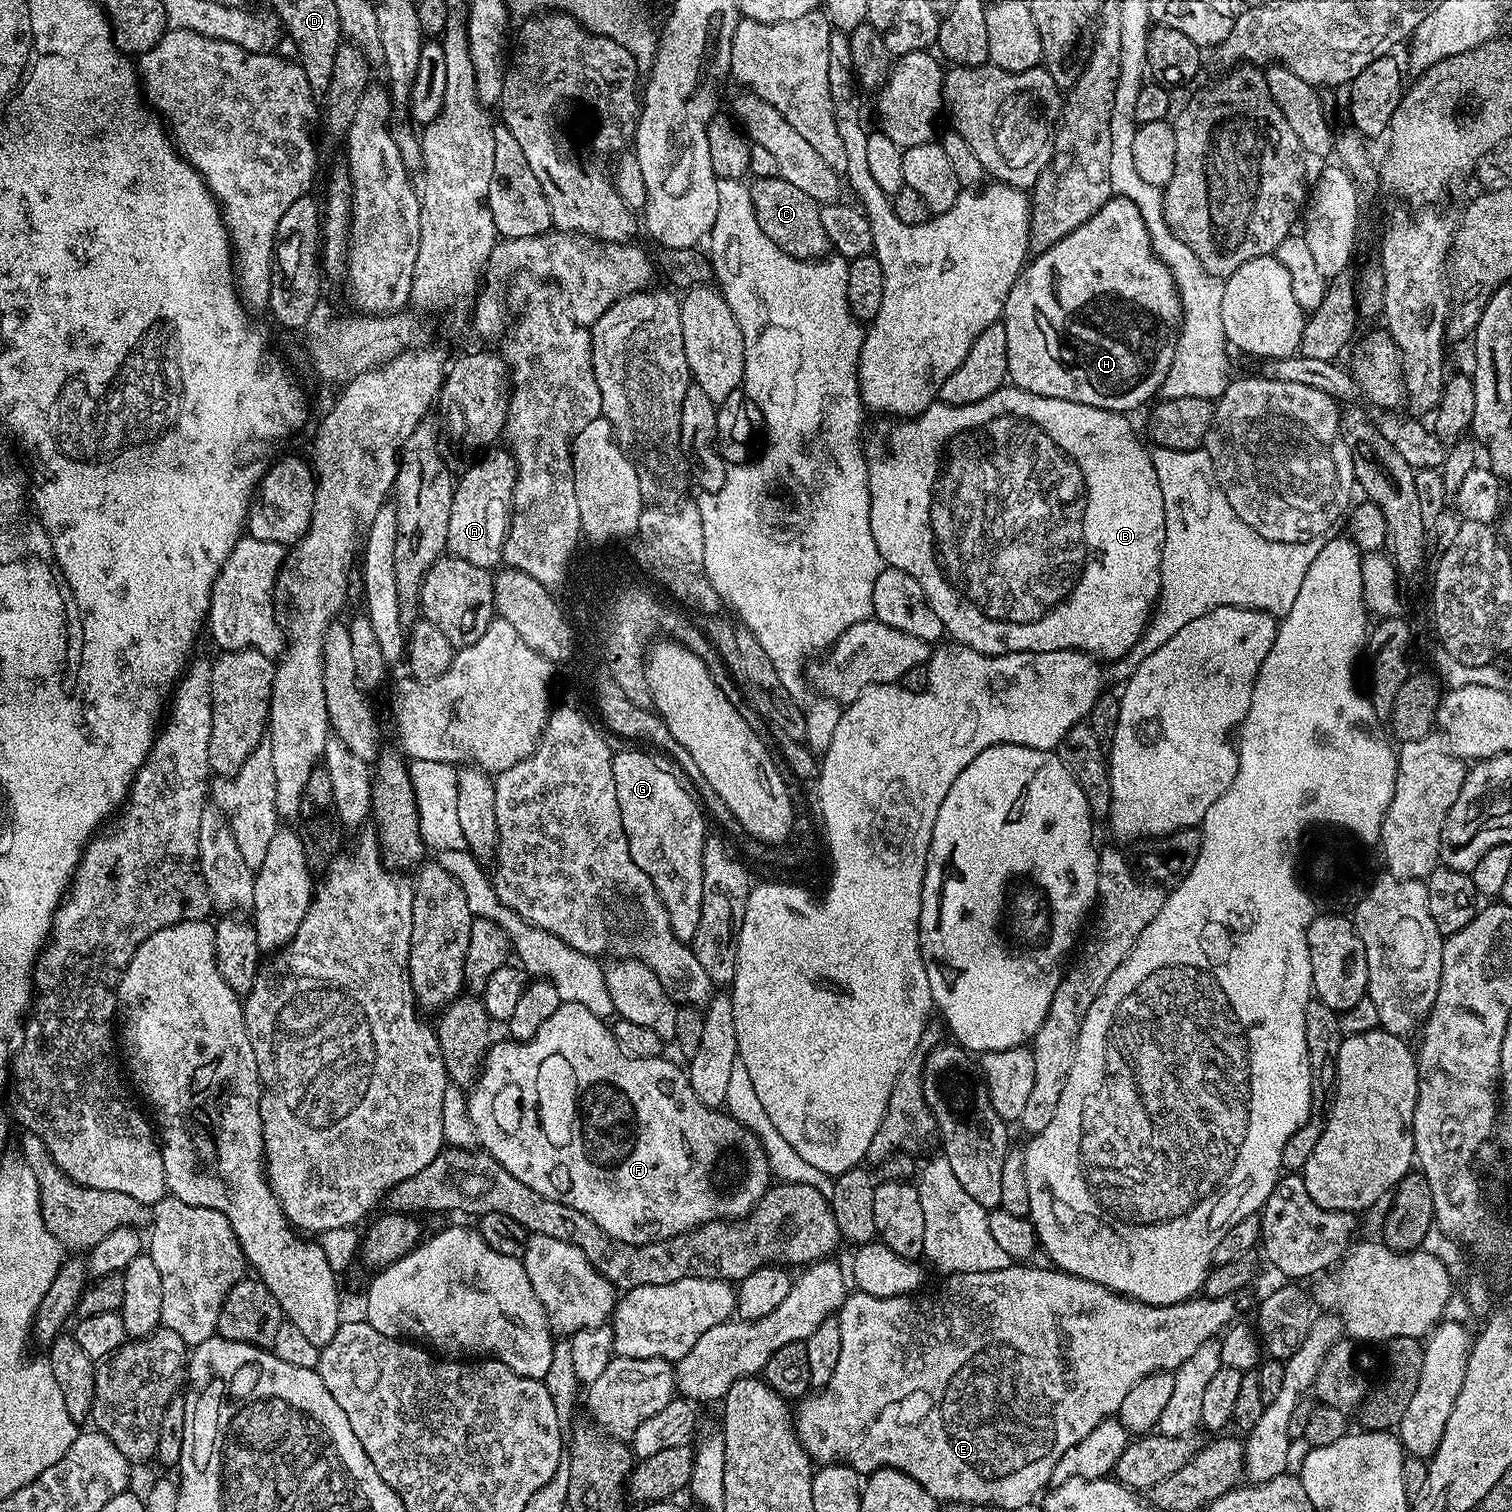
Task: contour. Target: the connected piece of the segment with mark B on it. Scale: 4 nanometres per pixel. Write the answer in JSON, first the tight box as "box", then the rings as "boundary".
{"box":[863,386,1166,661],"boundary":[[[1005,386],[994,390],[982,402],[970,402],[962,406],[954,406],[943,402],[933,402],[929,408],[919,412],[917,416],[901,419],[893,423],[891,419],[880,418],[872,428],[868,440],[863,445],[864,461],[868,464],[868,485],[870,486],[870,534],[874,534],[874,546],[878,546],[878,554],[884,560],[885,565],[897,568],[922,586],[930,606],[934,606],[934,614],[942,618],[942,626],[945,633],[957,644],[969,644],[974,650],[984,652],[987,656],[1005,656],[1007,652],[1057,652],[1058,650],[1075,650],[1086,652],[1090,656],[1103,658],[1105,661],[1127,657],[1128,652],[1138,642],[1138,638],[1144,633],[1150,619],[1150,613],[1155,609],[1160,599],[1160,559],[1162,558],[1162,546],[1164,545],[1164,527],[1166,526],[1166,514],[1162,506],[1162,486],[1158,486],[1158,474],[1154,474],[1154,462],[1151,451],[1146,447],[1145,441],[1136,437],[1132,429],[1129,417],[1123,412],[1111,412],[1094,406],[1086,406],[1078,402],[1066,402],[1062,398],[1042,398],[1038,394],[1030,394],[1026,390],[1015,386]]]}

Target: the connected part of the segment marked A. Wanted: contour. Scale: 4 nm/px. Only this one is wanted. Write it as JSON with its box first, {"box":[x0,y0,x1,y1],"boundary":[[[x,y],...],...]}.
{"box":[447,447,517,570],"boundary":[[[489,447],[484,455],[487,457],[470,467],[453,487],[447,551],[474,566],[492,570],[503,559],[504,542],[511,524],[517,466],[511,451],[505,447]]]}

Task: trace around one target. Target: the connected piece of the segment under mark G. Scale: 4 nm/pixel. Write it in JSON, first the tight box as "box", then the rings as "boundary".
{"box":[612,746,705,942],"boundary":[[[636,746],[613,751],[612,769],[618,810],[622,814],[622,830],[630,846],[630,858],[634,858],[634,863],[652,879],[667,906],[674,934],[679,940],[691,942],[694,930],[698,930],[698,918],[702,918],[705,813],[701,801],[689,791],[685,781],[671,767],[663,768],[651,754],[651,751]]]}

